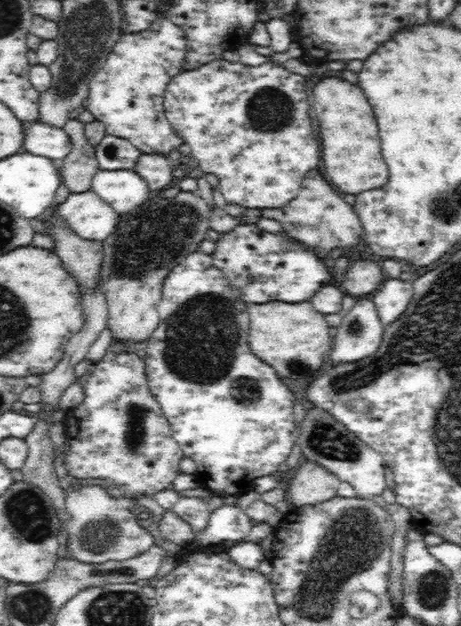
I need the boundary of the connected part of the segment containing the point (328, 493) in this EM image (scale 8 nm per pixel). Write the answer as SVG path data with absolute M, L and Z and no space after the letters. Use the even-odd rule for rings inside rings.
M306 460L291 472L289 498L293 508L312 506L337 496L341 480L323 466Z

